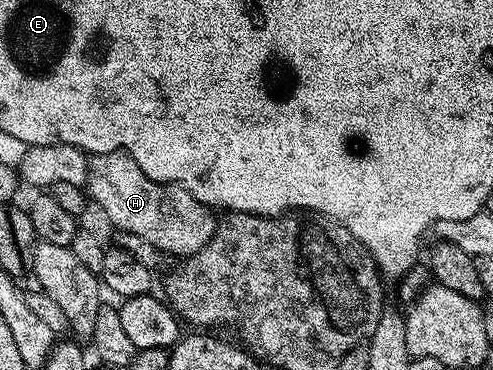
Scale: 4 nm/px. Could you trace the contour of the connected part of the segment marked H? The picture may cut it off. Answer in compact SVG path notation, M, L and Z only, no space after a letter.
M125 151L94 154L89 161L86 188L90 200L103 208L119 231L153 243L160 254L173 253L177 259L191 257L215 234L217 217L210 205L202 205L180 185L160 185L149 179Z

